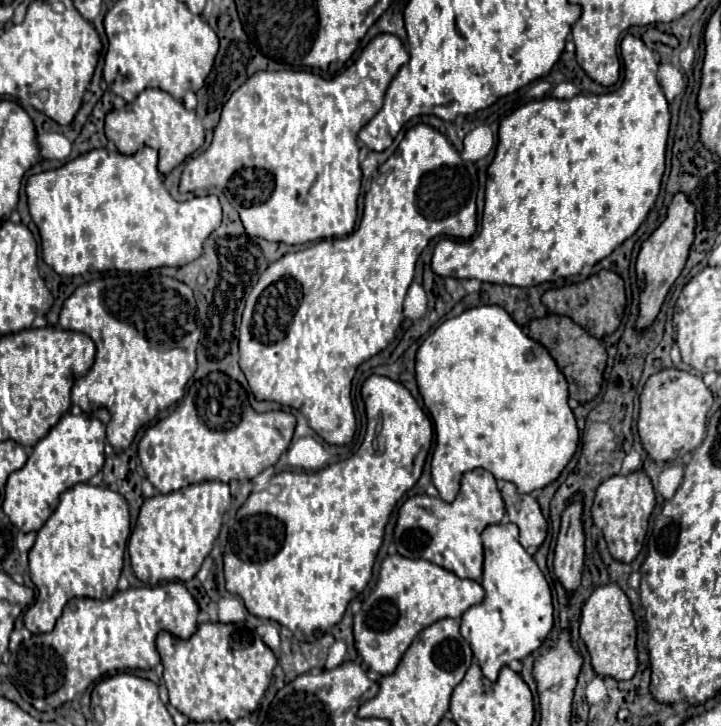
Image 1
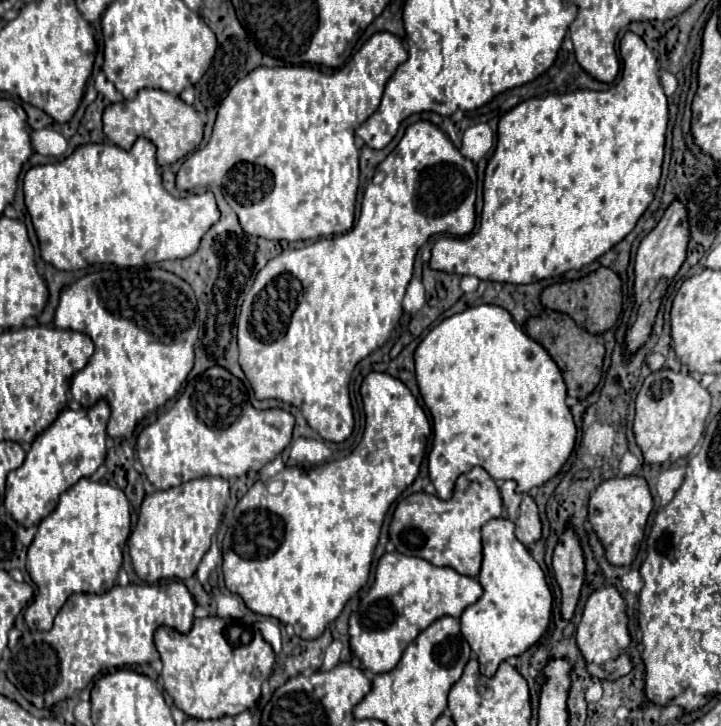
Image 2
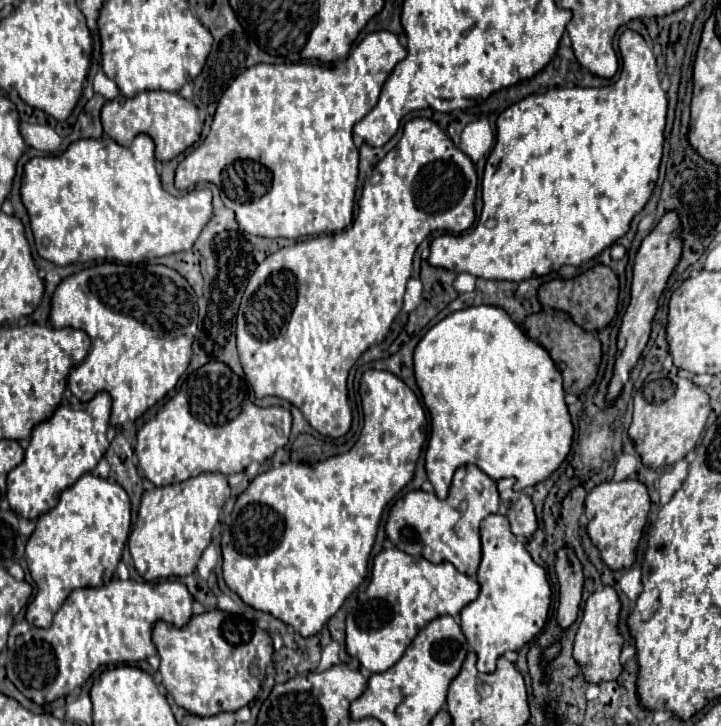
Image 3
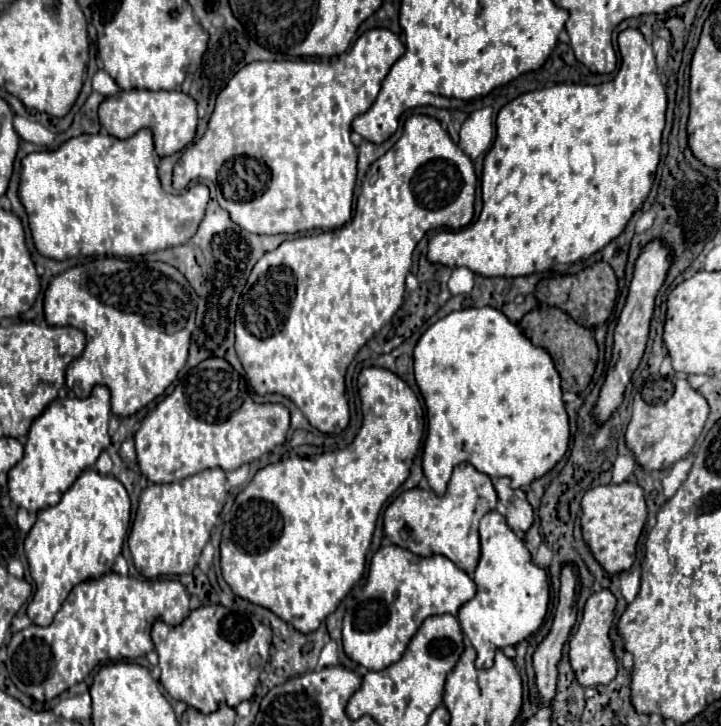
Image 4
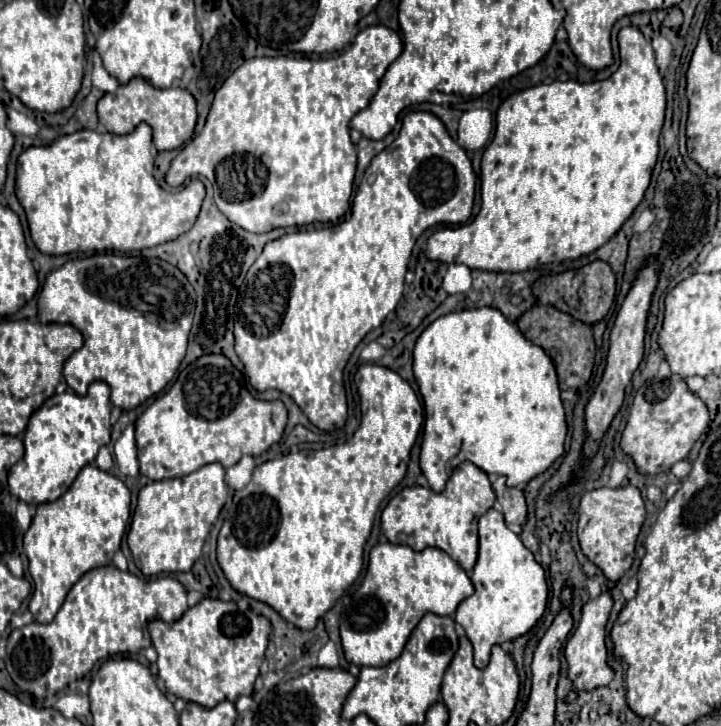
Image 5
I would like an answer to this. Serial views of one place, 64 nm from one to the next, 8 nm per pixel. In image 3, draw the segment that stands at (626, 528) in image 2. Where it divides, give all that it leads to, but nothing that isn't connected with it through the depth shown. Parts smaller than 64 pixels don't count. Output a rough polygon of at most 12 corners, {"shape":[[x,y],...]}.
{"shape":[[604,482],[584,500],[586,532],[610,570],[630,568],[650,496]]}

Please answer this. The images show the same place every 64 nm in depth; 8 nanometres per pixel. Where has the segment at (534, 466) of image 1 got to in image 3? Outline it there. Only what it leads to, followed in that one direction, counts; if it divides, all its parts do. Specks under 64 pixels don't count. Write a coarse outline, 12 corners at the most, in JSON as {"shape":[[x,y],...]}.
{"shape":[[502,308],[414,350],[438,498],[568,456],[562,374]]}

